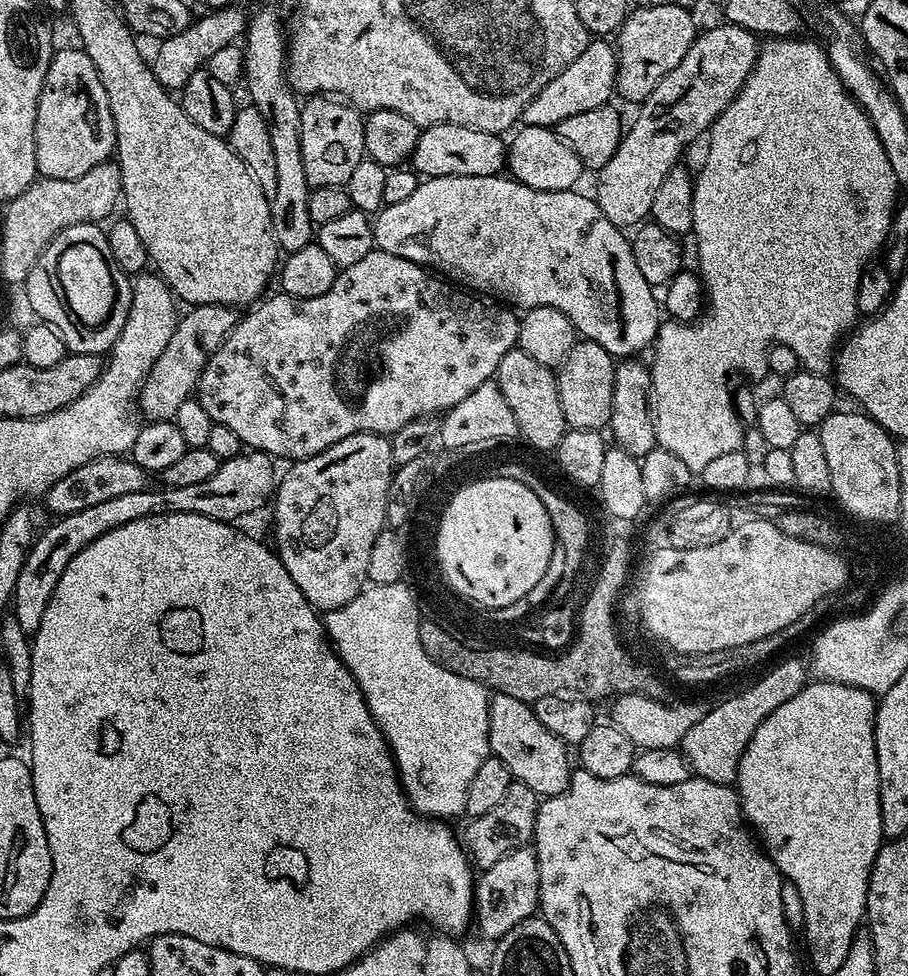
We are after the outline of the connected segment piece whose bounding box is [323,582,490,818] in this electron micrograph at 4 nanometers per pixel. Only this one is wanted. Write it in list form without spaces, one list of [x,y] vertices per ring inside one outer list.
[[[408,582],[365,587],[346,606],[331,609],[323,617],[323,622],[327,639],[358,682],[370,714],[380,727],[384,741],[392,749],[396,775],[400,777],[404,794],[413,810],[424,818],[461,815],[466,806],[466,790],[470,790],[470,781],[474,779],[474,774],[478,774],[478,766],[482,766],[490,754],[489,689],[438,666],[438,662],[426,654],[418,638],[421,622],[418,596]]]

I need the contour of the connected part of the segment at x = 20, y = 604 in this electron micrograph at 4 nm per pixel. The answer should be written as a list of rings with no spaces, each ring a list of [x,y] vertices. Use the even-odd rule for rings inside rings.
[[[248,450],[223,461],[217,472],[206,478],[206,482],[198,482],[198,486],[152,486],[134,490],[134,494],[121,494],[119,498],[98,502],[87,510],[78,510],[78,514],[53,519],[53,524],[41,536],[39,533],[33,539],[32,549],[28,552],[22,571],[18,573],[18,586],[14,586],[10,605],[11,615],[15,616],[24,633],[36,633],[42,622],[42,614],[46,614],[46,606],[50,606],[50,598],[54,594],[54,586],[58,586],[62,570],[66,570],[66,566],[70,566],[73,558],[83,548],[90,546],[90,542],[102,538],[102,534],[110,530],[118,530],[118,526],[126,526],[126,522],[179,512],[202,514],[206,518],[232,522],[235,516],[248,516],[258,511],[267,500],[269,503],[273,499],[278,487],[278,471],[272,464],[275,464],[273,457],[267,452]]]

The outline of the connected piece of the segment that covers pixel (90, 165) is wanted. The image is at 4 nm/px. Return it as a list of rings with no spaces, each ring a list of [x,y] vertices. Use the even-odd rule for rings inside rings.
[[[79,46],[53,51],[36,107],[37,173],[45,180],[82,178],[82,174],[94,170],[94,166],[105,163],[113,155],[115,146],[110,102],[94,62],[90,62]]]

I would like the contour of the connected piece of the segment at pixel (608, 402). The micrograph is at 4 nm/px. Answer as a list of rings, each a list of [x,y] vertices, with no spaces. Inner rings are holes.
[[[577,339],[576,345],[566,354],[556,372],[558,398],[562,402],[564,423],[568,428],[578,430],[604,430],[608,428],[608,419],[612,413],[612,395],[614,394],[614,357],[598,342]]]

